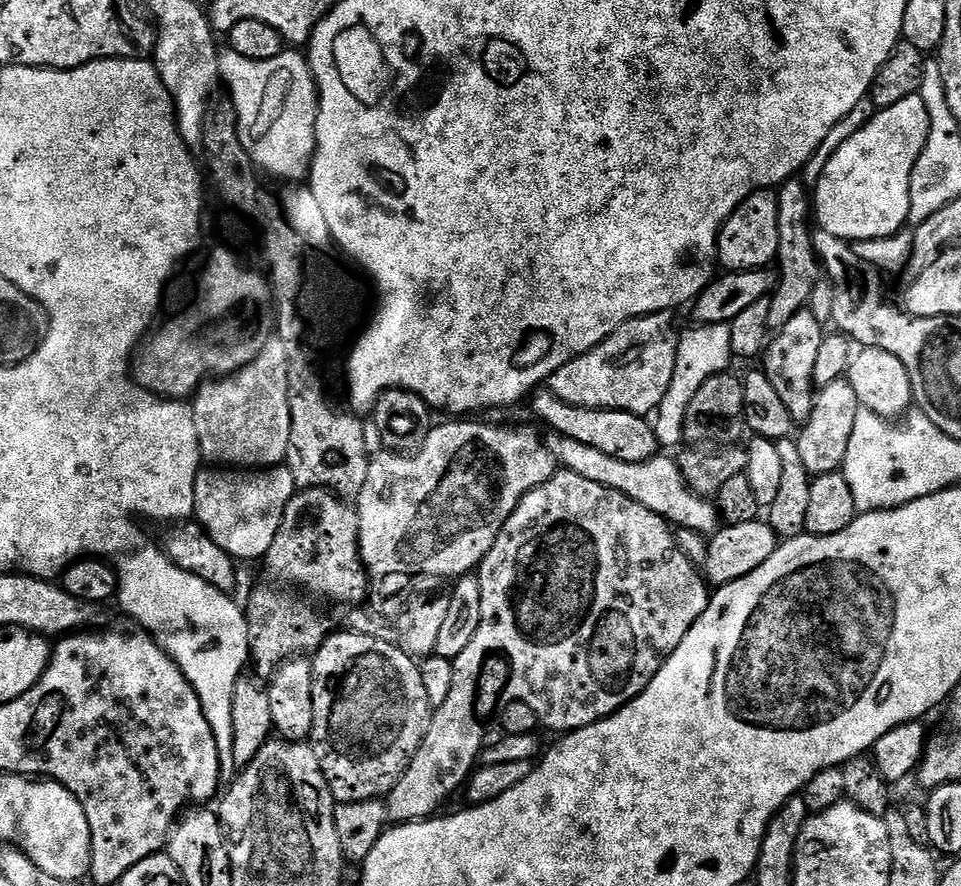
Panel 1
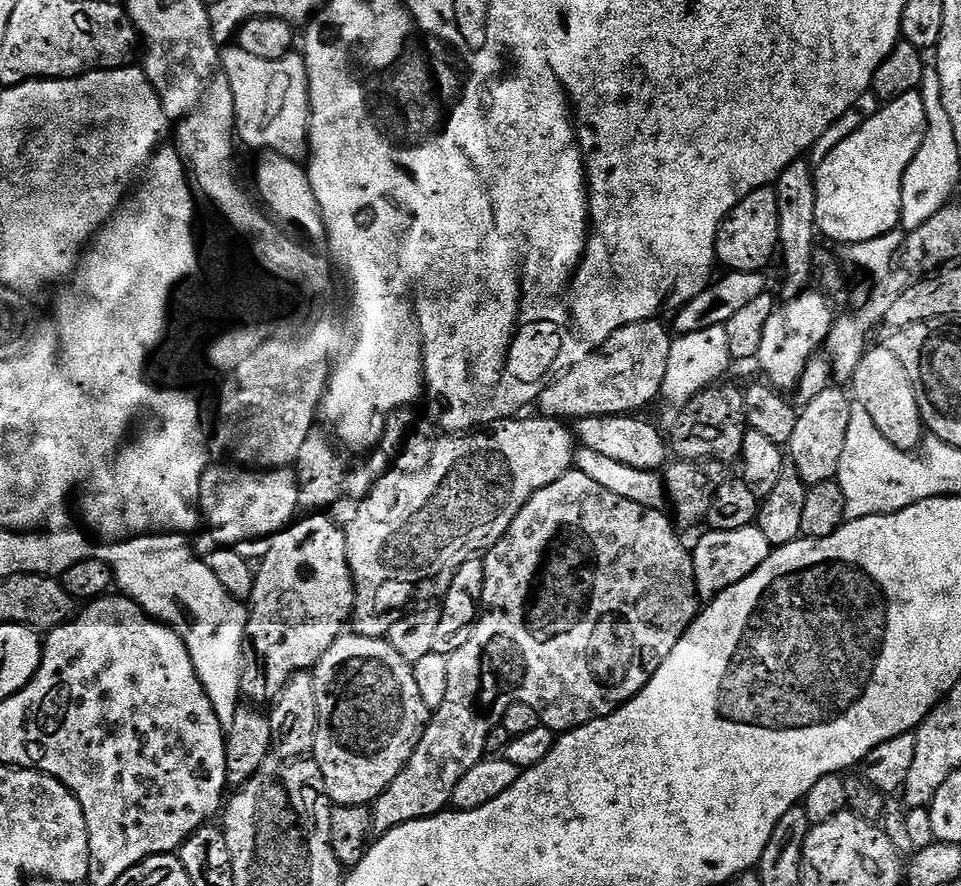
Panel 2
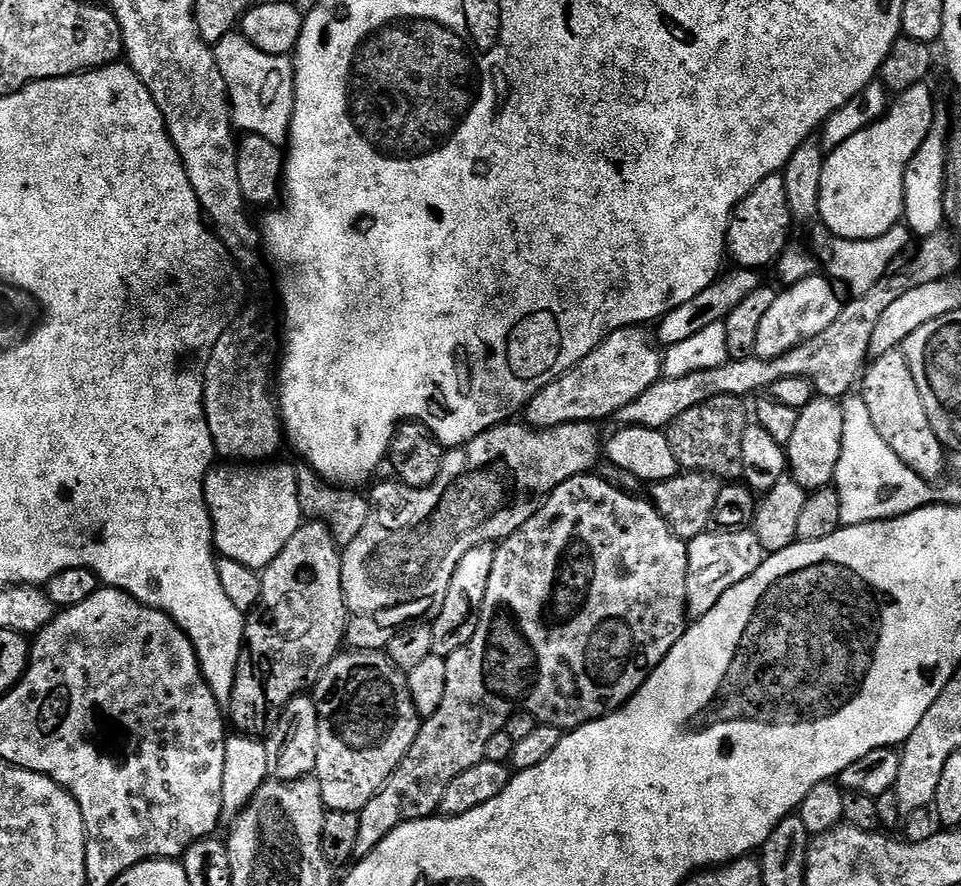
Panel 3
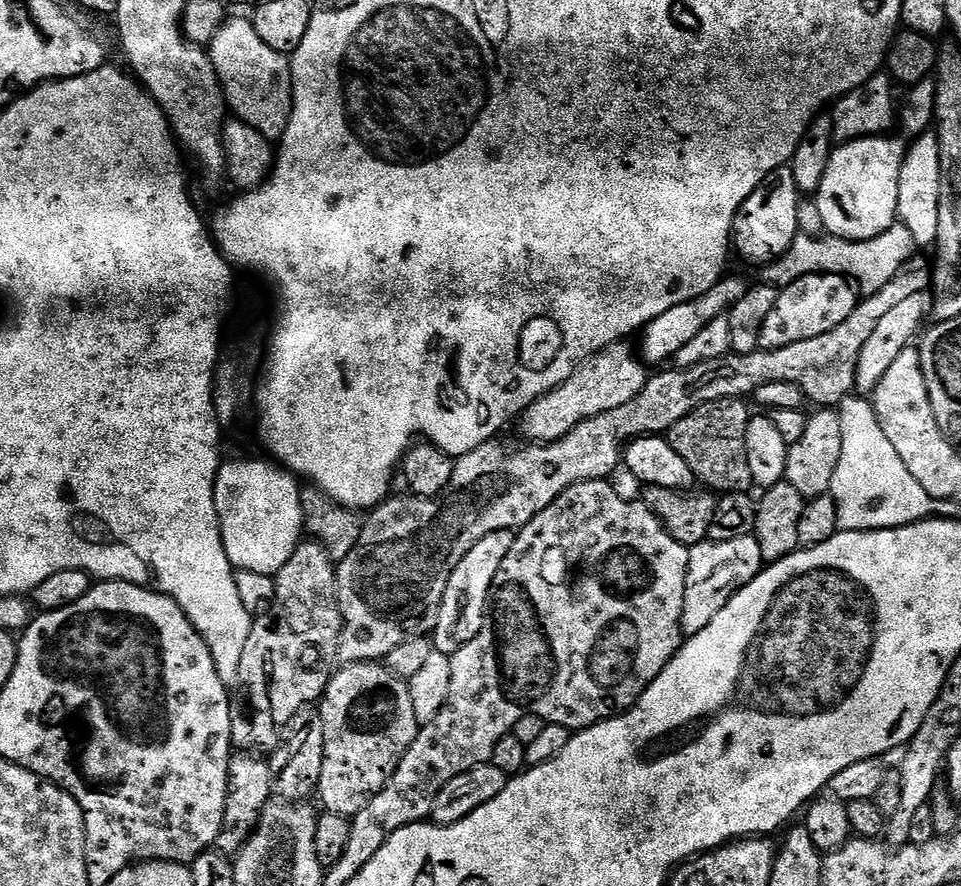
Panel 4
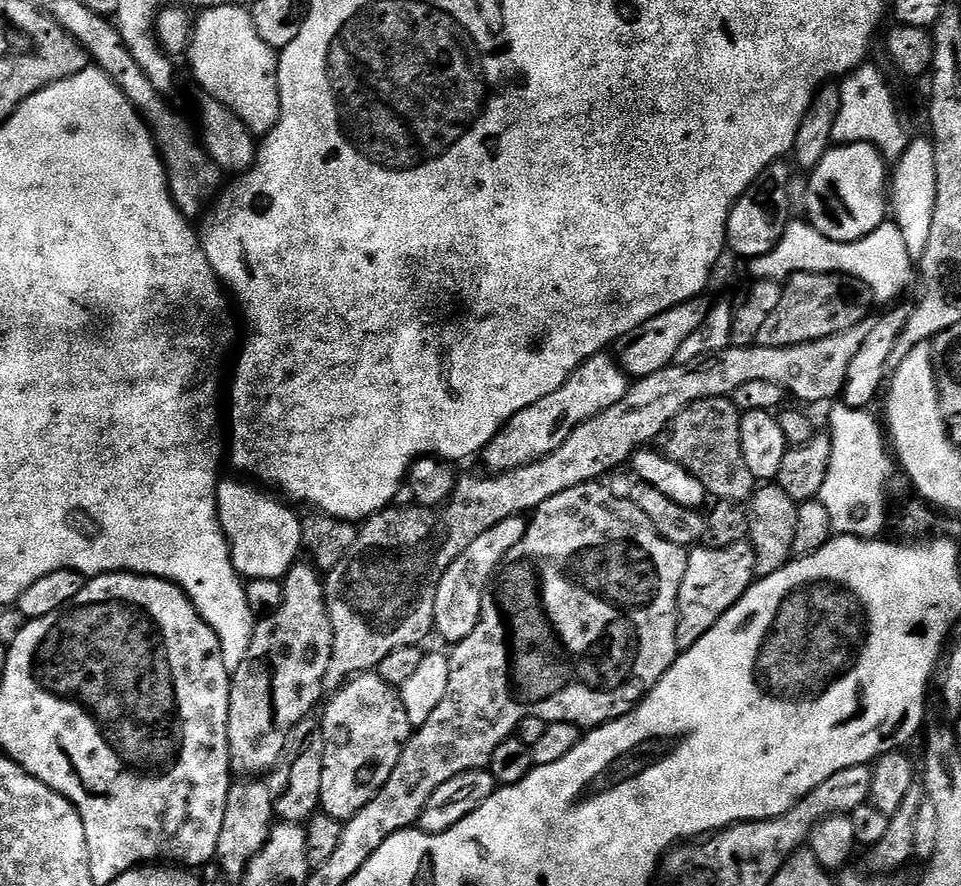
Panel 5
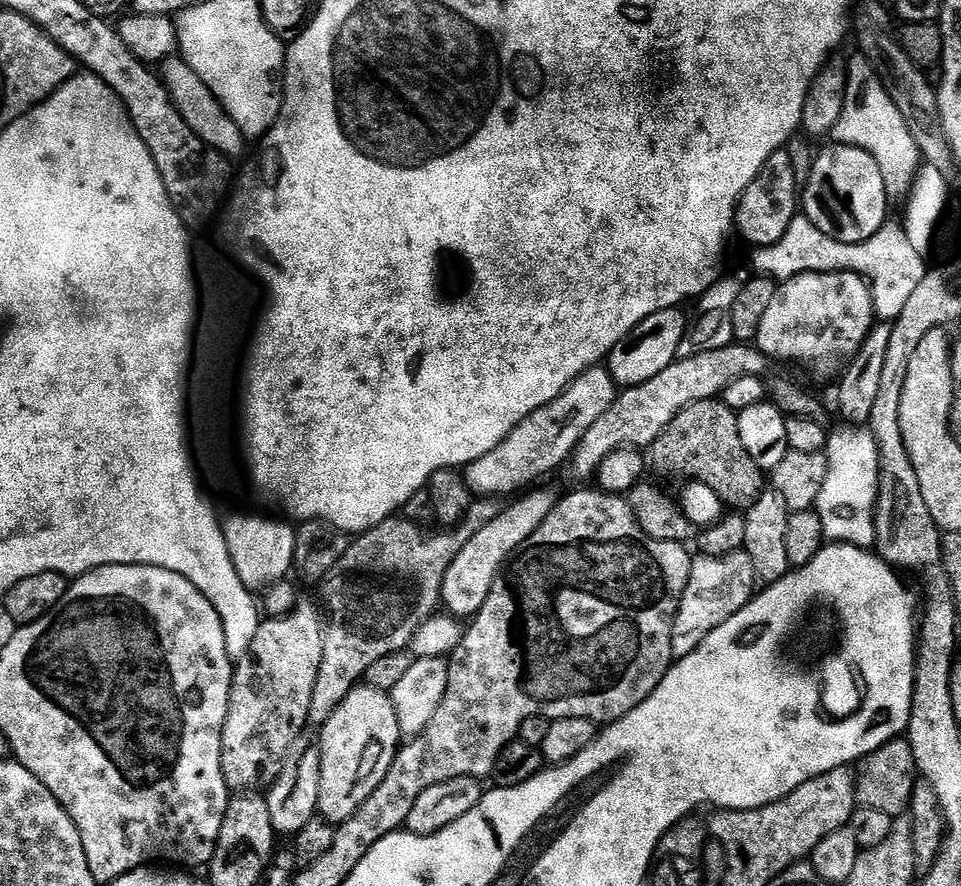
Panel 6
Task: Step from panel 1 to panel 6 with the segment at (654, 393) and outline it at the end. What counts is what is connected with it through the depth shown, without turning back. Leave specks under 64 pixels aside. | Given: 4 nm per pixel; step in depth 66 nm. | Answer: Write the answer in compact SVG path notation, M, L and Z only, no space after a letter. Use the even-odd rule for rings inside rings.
M607 367L588 368L569 384L568 389L546 406L534 410L490 454L482 454L473 464L467 465L466 481L473 493L484 498L501 498L526 488L535 480L551 474L555 468L565 467L566 461L580 445L580 440L611 410L618 395L618 385Z

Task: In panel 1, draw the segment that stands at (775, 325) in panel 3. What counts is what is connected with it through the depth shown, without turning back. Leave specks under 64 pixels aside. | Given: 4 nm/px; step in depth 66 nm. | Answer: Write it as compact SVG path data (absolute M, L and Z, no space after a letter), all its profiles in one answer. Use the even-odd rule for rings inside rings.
M801 310L792 315L786 326L778 329L775 333L776 341L773 339L767 345L762 368L767 372L770 382L774 382L774 390L778 390L786 410L790 410L793 425L803 426L812 417L814 366L818 359L818 350L822 350L825 335L825 325L817 320L812 311Z

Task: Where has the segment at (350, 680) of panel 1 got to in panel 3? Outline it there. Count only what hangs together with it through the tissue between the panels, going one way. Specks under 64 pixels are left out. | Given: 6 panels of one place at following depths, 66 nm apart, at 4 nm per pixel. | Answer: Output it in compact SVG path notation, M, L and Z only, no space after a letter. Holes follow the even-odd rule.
M344 650L341 651L340 655L332 659L330 666L326 666L326 670L320 675L320 681L316 683L314 689L314 703L316 713L320 715L320 721L318 722L318 762L316 763L314 778L320 784L325 809L346 810L347 812L359 813L368 805L370 798L374 798L383 790L384 783L391 778L394 774L394 770L398 770L402 758L406 758L410 746L414 746L414 742L420 733L422 717L416 712L416 707L412 701L407 675L401 672L399 668L393 666L392 660L383 651L357 652L355 650Z

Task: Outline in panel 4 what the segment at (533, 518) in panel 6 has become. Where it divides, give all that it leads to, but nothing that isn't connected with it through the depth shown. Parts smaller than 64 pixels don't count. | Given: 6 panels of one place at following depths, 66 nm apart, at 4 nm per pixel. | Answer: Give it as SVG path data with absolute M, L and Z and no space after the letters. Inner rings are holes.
M498 530L494 534L486 534L478 546L470 549L470 554L454 566L450 578L446 582L446 590L440 599L440 607L434 613L435 651L449 656L454 655L466 642L470 642L484 625L488 610L488 601L492 594L492 583L502 566L502 558L510 554L516 541L516 532Z

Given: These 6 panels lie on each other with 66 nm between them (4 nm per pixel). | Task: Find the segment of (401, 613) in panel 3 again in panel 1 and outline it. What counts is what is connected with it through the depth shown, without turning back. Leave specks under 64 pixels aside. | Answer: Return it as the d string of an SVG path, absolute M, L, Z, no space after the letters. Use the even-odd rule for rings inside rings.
M452 418L449 424L437 423L432 426L428 436L422 442L419 449L411 454L401 454L380 450L376 456L373 455L368 462L368 473L366 474L366 486L362 486L359 496L355 497L354 504L356 513L360 516L360 560L364 563L364 569L368 572L370 581L370 592L375 596L396 596L404 592L415 580L423 576L452 576L459 578L467 576L473 570L479 569L480 563L486 558L490 546L498 538L502 526L514 514L514 510L522 502L522 498L532 489L542 486L550 477L558 471L558 461L552 454L551 447L544 444L532 432L519 432L516 428L499 428L496 424L475 424L472 418Z

